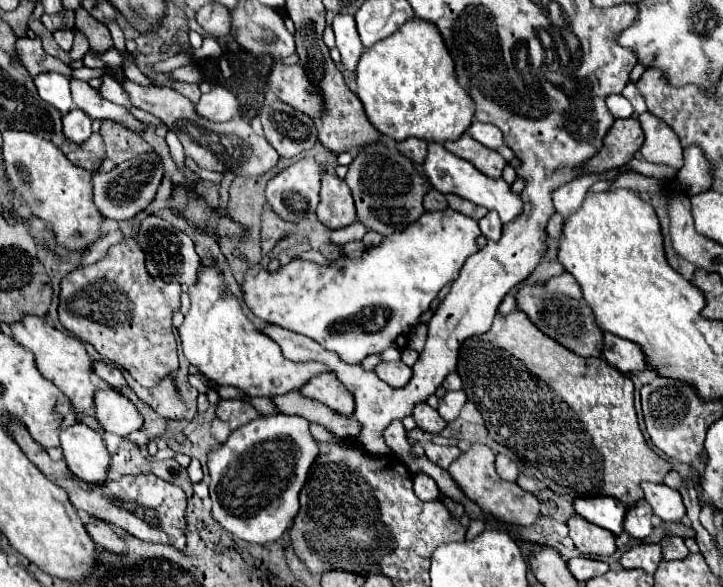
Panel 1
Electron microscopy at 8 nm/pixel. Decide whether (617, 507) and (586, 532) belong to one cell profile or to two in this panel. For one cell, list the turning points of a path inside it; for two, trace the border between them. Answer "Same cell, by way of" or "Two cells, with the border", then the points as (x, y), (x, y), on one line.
Two cells, with the border (576, 514), (599, 527), (603, 527), (603, 529), (608, 529), (616, 536)

